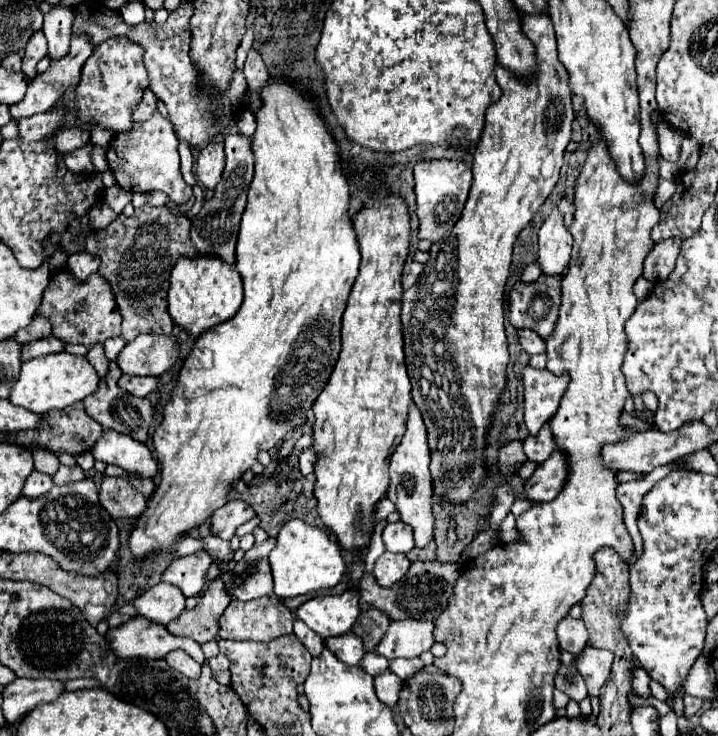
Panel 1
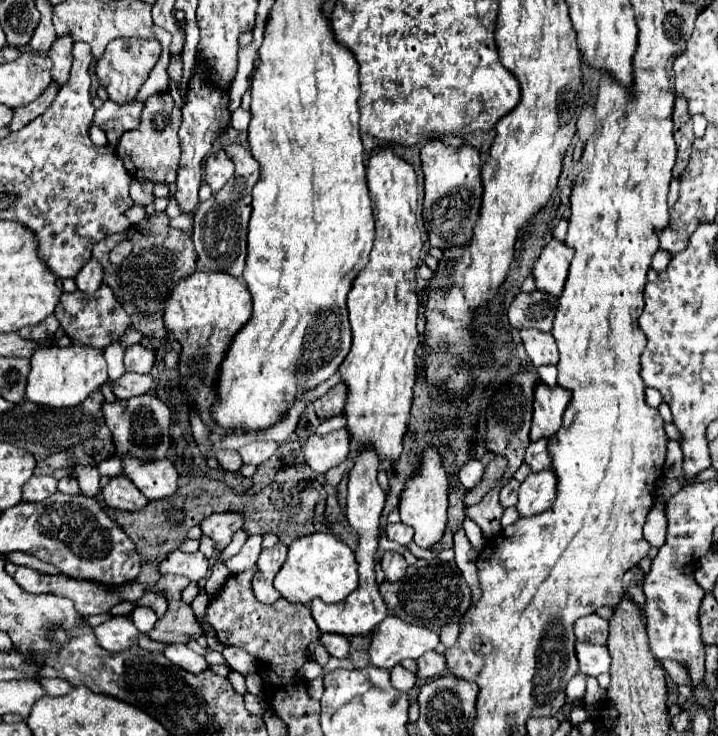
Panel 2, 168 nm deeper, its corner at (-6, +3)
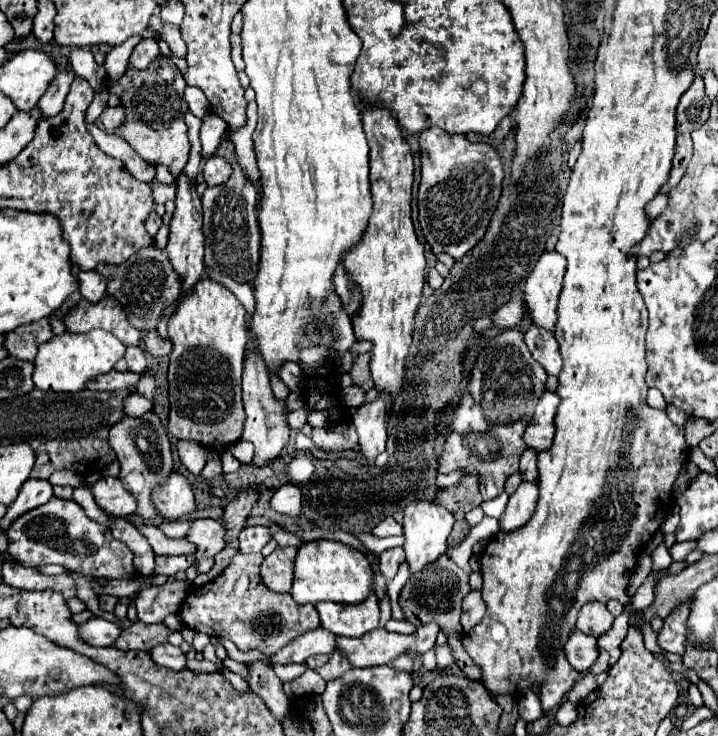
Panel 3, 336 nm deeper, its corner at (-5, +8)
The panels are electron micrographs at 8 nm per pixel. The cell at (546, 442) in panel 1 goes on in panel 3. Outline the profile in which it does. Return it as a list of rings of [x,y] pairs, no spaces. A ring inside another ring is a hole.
[[[525,449],[525,453],[521,455],[521,469],[519,471],[525,481],[537,479],[537,451]]]

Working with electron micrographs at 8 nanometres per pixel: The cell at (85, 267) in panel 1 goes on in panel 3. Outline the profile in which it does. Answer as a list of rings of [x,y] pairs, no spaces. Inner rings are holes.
[[[81,271],[77,275],[77,279],[79,279],[79,291],[81,291],[83,299],[95,303],[105,297],[107,279],[103,279],[103,275],[99,275],[97,271]]]

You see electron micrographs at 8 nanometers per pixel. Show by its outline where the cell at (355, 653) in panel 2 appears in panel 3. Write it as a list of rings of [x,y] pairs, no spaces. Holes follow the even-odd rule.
[[[335,651],[335,653],[329,657],[327,665],[319,667],[319,669],[317,669],[317,673],[319,673],[325,681],[331,681],[331,679],[341,677],[341,675],[343,675],[343,673],[347,673],[349,669],[351,669],[351,665],[347,663],[347,659],[343,659],[343,655],[339,655],[339,651]]]

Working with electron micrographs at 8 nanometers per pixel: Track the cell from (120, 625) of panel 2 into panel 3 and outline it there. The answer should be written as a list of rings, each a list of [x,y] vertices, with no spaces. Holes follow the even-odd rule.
[[[93,617],[87,623],[79,625],[81,639],[85,639],[93,647],[111,647],[115,639],[119,639],[121,631],[123,629],[117,623],[101,619],[101,617]]]

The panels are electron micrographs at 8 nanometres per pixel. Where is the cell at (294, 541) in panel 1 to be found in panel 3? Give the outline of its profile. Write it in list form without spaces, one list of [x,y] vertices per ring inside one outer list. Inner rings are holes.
[[[309,541],[297,549],[295,557],[295,579],[291,585],[291,597],[295,603],[319,603],[319,601],[337,601],[337,603],[361,603],[367,599],[373,585],[373,571],[367,557],[341,543],[341,541]]]

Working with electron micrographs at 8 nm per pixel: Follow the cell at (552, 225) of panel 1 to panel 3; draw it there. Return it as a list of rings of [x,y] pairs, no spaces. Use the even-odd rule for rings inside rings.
[[[545,251],[525,283],[525,305],[531,323],[553,331],[557,321],[557,299],[565,275],[565,259],[557,251]]]

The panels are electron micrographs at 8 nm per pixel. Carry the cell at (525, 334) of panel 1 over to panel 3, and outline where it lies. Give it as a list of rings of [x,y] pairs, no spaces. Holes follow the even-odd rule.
[[[529,327],[525,331],[525,343],[533,359],[547,371],[547,375],[559,375],[563,363],[553,331],[543,331],[541,327]]]

